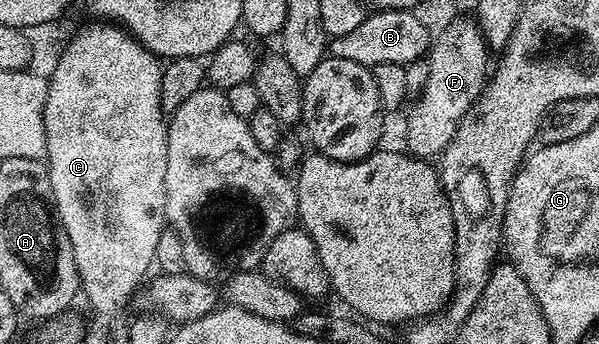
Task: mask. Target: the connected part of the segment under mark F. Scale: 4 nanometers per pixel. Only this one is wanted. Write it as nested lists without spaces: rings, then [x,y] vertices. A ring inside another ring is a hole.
[[[456,18],[438,32],[427,53],[428,81],[415,97],[416,105],[408,112],[407,151],[417,158],[436,158],[446,150],[472,103],[484,91],[490,72],[490,49],[475,19]],[[437,38],[437,40],[436,40]],[[433,156],[433,157],[432,157]]]

